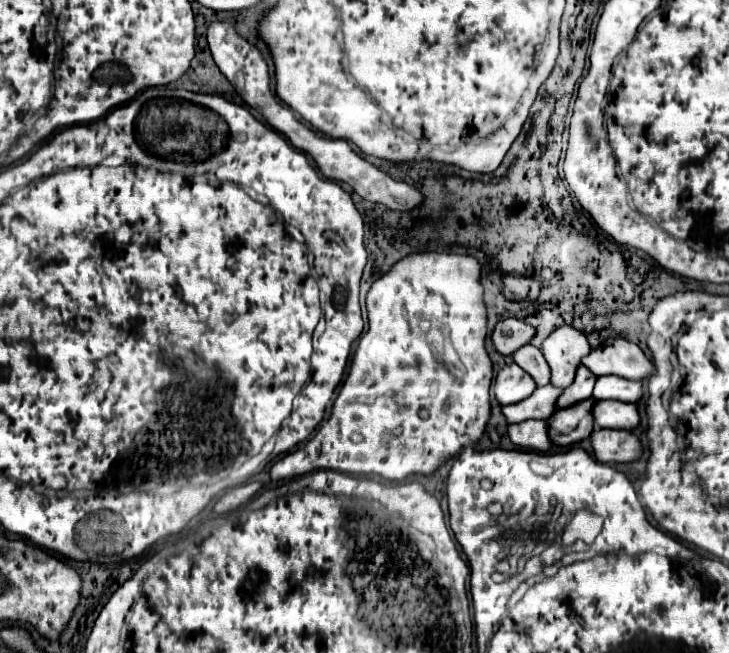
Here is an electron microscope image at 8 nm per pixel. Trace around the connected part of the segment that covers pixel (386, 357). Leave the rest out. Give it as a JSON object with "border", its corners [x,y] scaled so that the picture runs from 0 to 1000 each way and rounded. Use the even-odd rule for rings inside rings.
{"border":[[[578,386],[560,389],[557,395],[551,395],[549,401],[543,401],[529,420],[524,420],[505,444],[502,453],[502,475],[505,478],[505,508],[497,511],[491,531],[486,541],[484,553],[477,567],[477,576],[471,583],[469,594],[464,609],[458,613],[453,640],[447,646],[439,649],[436,662],[409,689],[395,692],[392,698],[387,698],[381,708],[376,708],[376,714],[370,717],[370,732],[374,740],[384,738],[384,735],[398,735],[414,726],[422,726],[428,720],[464,720],[464,723],[475,723],[475,726],[519,726],[535,738],[543,735],[557,735],[565,726],[582,726],[590,729],[595,726],[606,711],[612,711],[620,698],[631,695],[634,686],[642,686],[645,680],[653,683],[667,658],[667,649],[672,643],[672,585],[675,585],[675,567],[678,557],[667,539],[667,466],[664,466],[664,441],[658,432],[658,404],[656,398],[642,389],[624,389],[619,386]],[[608,515],[617,515],[639,570],[634,573],[634,582],[628,585],[628,579],[623,579],[598,548],[595,548],[595,530],[587,524],[586,518],[605,518]]]}

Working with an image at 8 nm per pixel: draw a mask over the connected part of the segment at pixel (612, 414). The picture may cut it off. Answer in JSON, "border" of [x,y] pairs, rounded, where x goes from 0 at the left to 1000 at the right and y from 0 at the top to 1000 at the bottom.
{"border":[[[823,613],[815,619],[815,646],[820,655],[861,655],[878,652],[878,631],[872,619],[845,613]]]}

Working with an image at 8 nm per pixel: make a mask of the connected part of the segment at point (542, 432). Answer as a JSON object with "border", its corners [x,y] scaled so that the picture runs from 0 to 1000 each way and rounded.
{"border":[[[722,643],[713,649],[700,649],[697,665],[708,683],[716,683],[722,689],[752,692],[760,683],[754,674],[754,665],[752,665],[749,643]]]}

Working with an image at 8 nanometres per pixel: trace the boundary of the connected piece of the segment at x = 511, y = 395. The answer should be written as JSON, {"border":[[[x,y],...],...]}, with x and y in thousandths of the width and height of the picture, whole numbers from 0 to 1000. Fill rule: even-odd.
{"border":[[[700,557],[691,560],[678,585],[678,603],[680,613],[694,622],[694,619],[708,619],[719,609],[724,609],[735,597],[735,588],[730,585],[730,576],[722,573],[713,560]]]}

